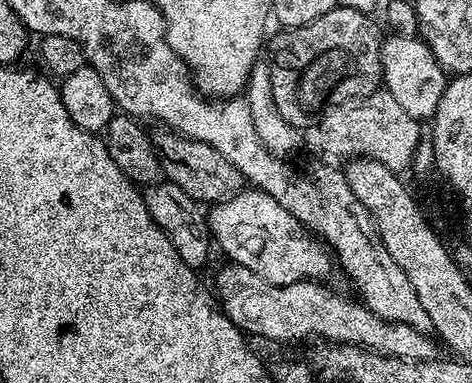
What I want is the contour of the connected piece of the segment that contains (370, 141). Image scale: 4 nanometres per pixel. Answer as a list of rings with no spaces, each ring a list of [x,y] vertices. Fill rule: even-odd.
[[[385,89],[376,90],[371,95],[363,95],[360,99],[349,99],[340,105],[331,107],[322,116],[321,127],[322,143],[332,154],[380,161],[380,165],[399,173],[405,172],[405,167],[409,168],[413,164],[414,150],[418,148],[420,138],[420,132],[418,132],[419,120],[408,117],[408,113],[404,113],[404,108],[392,98],[392,93],[388,93]]]

